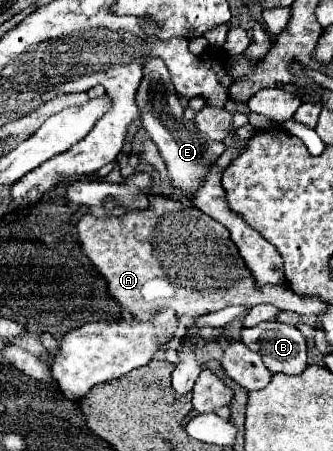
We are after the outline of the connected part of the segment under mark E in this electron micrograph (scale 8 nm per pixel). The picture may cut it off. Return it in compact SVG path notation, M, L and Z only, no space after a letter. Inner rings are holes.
M159 57L149 59L143 65L143 81L139 85L135 101L141 111L143 127L147 129L147 133L151 135L155 145L159 147L159 153L169 169L173 187L183 191L181 195L191 197L191 193L203 183L209 163L215 161L225 151L225 145L221 141L207 139L203 133L199 133L199 129L195 127L193 121L187 121L183 117L183 107L179 103L173 83L171 83L167 65L163 65L163 59L159 59Z

